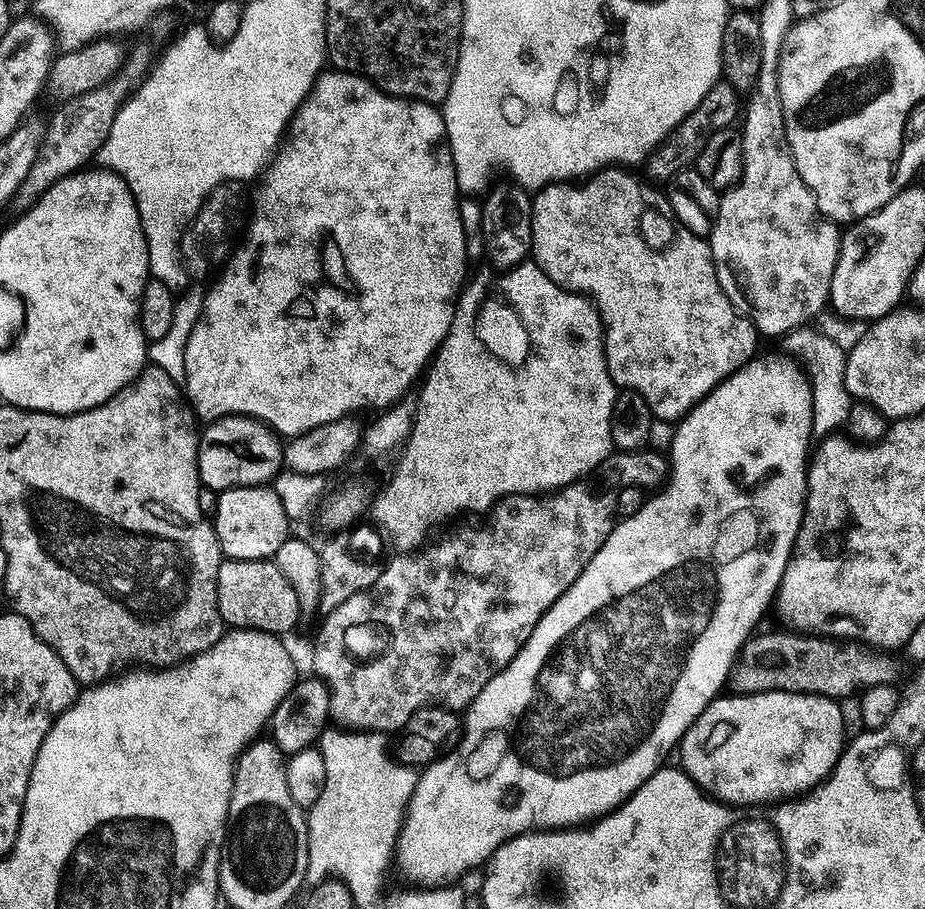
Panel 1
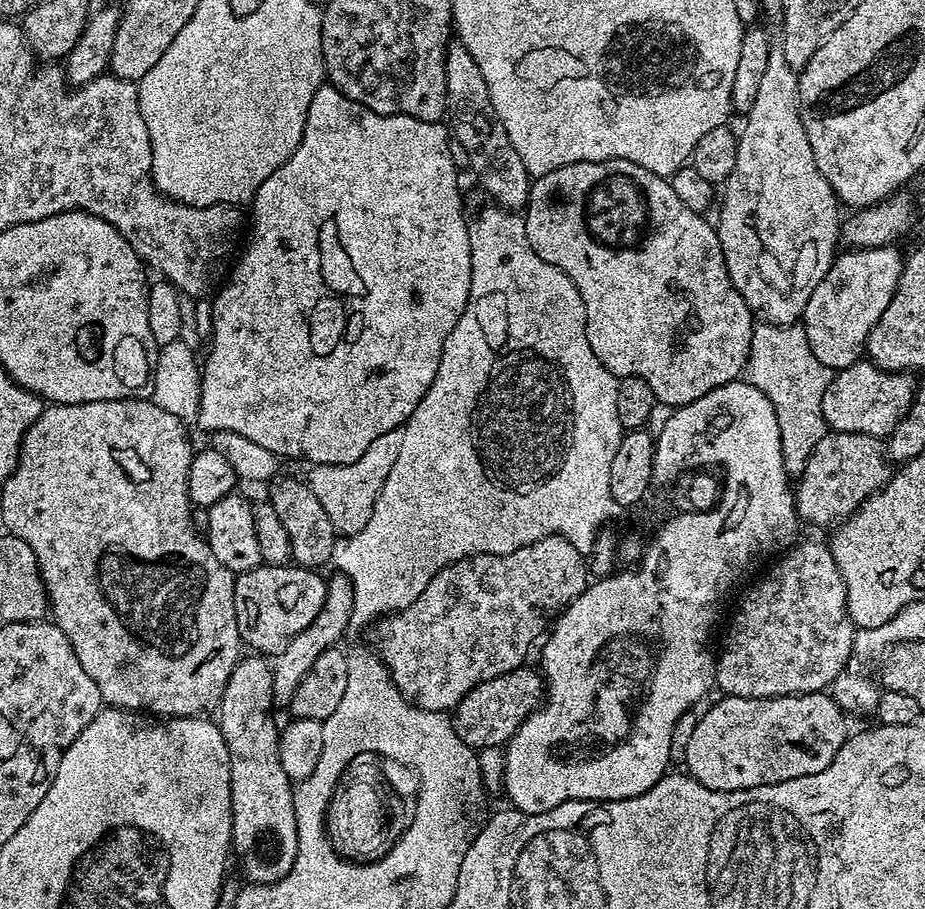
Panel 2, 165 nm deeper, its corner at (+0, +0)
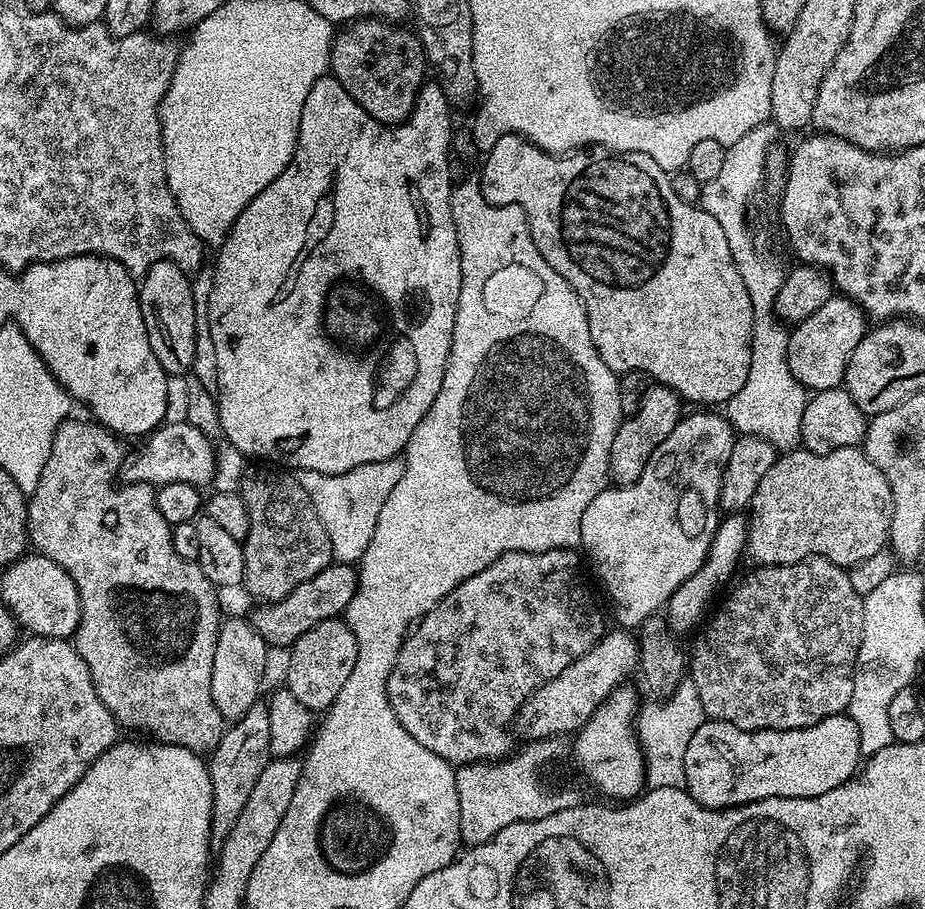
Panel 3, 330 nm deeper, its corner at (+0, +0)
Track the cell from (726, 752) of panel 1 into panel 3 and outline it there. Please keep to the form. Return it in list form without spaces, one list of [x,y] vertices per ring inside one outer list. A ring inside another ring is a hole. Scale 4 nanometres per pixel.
[[[847,714],[827,716],[814,726],[791,728],[790,730],[746,730],[722,720],[705,719],[690,746],[686,746],[683,787],[704,808],[733,808],[739,804],[749,804],[762,798],[806,798],[826,794],[847,780],[853,779],[861,767],[862,755],[859,746],[858,727]]]

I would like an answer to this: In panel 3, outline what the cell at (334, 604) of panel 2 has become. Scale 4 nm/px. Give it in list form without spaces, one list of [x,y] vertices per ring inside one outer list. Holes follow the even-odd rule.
[[[257,703],[225,731],[219,746],[213,749],[208,765],[212,780],[212,835],[215,839],[223,840],[227,837],[248,802],[256,780],[269,764],[272,756],[269,732],[267,707]]]

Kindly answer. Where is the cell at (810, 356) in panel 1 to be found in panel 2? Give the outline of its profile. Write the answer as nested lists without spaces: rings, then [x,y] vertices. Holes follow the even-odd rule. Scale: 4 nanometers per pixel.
[[[760,322],[753,327],[750,354],[743,375],[749,384],[753,384],[774,406],[778,418],[778,434],[782,434],[782,462],[786,466],[789,478],[799,478],[806,470],[814,446],[822,442],[830,429],[822,418],[822,394],[830,386],[833,369],[822,366],[810,350],[803,323],[770,324]]]

